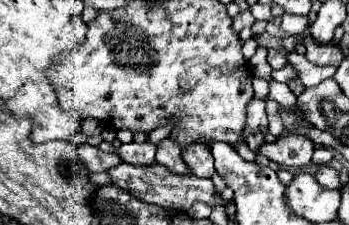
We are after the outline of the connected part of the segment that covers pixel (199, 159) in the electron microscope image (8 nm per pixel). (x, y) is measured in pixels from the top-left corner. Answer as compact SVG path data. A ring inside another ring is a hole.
M201 143L191 145L183 153L183 161L191 167L191 171L197 177L213 177L215 175L215 167L211 161L211 149L207 149L207 145L201 145Z

